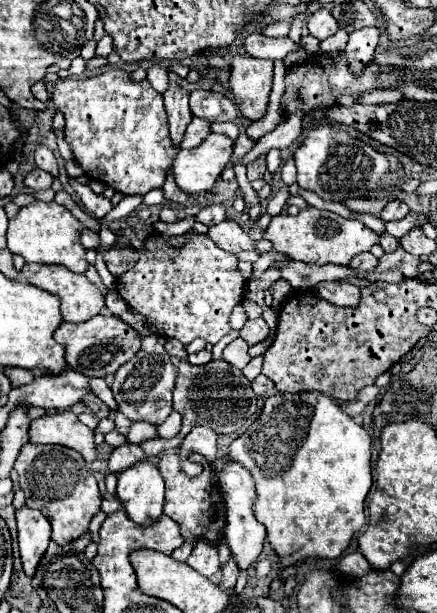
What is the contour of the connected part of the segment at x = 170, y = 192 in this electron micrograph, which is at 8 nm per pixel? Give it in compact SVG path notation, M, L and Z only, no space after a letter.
M168 171L168 175L166 175L166 183L164 183L162 191L164 191L164 197L166 197L166 199L186 201L186 199L190 197L188 193L184 193L184 191L182 191L182 189L176 185L176 181L174 181L174 177L172 177L172 171Z

